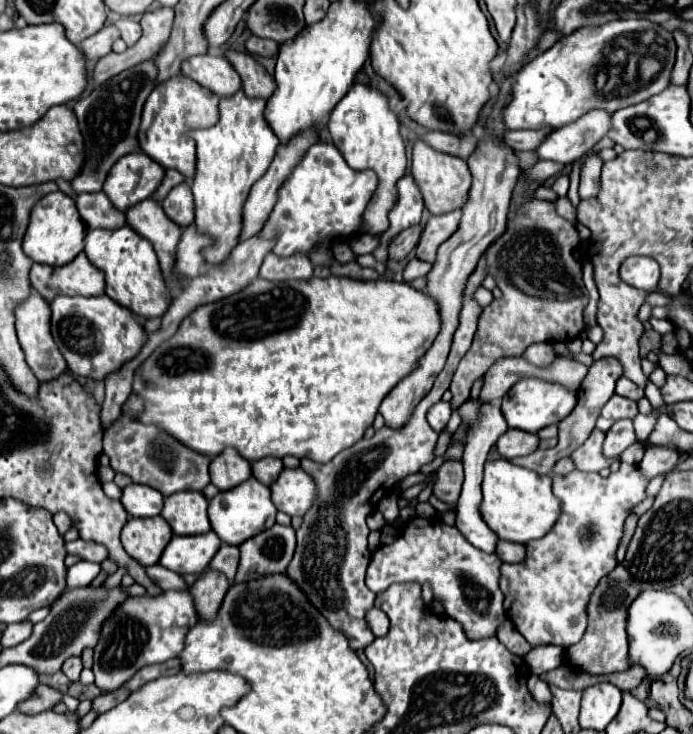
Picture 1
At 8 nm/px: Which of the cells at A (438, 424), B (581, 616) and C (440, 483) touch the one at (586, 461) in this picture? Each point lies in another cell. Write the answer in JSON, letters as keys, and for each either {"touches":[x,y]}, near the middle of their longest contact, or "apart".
{"A":"apart","B":{"touches":[585,471]},"C":"apart"}

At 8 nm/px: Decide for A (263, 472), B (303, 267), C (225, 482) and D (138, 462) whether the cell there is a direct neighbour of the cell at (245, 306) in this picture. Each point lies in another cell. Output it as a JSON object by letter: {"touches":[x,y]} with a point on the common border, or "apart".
{"A":{"touches":[267,456]},"B":{"touches":[284,280]},"C":{"touches":[236,451]},"D":{"touches":[167,431]}}

